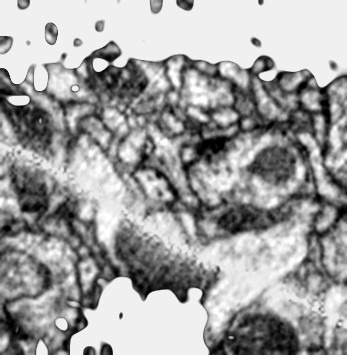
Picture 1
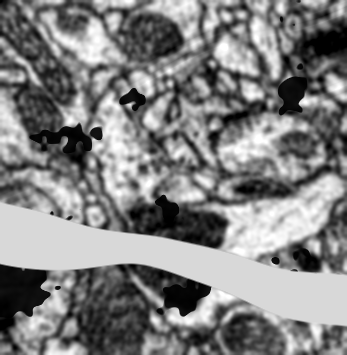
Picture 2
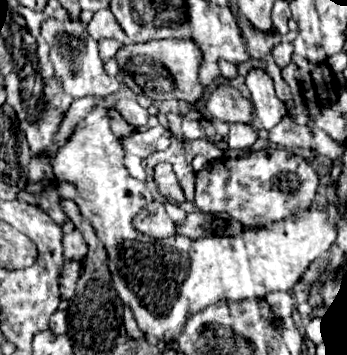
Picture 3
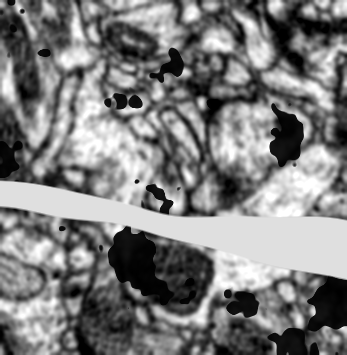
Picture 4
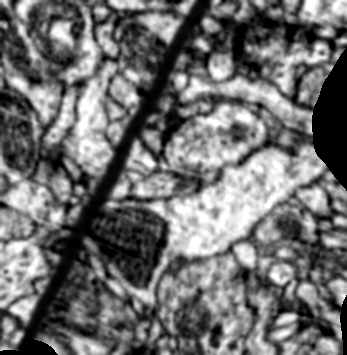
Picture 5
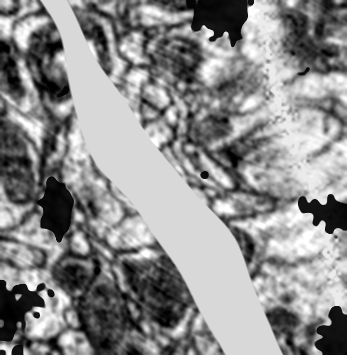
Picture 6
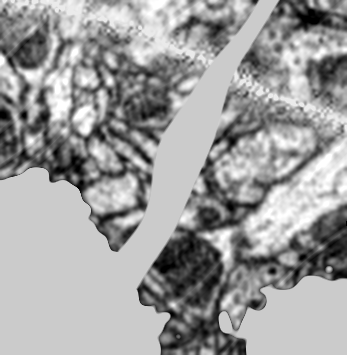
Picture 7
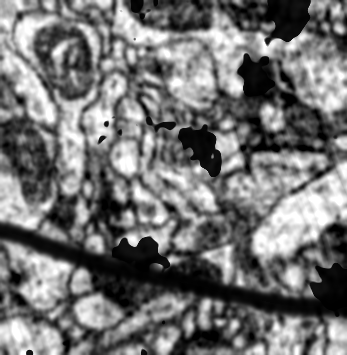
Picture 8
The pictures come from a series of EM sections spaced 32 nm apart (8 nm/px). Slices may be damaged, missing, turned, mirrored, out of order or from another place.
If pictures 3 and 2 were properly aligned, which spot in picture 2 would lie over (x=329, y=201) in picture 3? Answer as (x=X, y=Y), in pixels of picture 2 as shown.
(x=343, y=156)

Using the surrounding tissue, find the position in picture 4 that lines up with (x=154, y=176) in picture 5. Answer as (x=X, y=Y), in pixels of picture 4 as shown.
(x=202, y=177)

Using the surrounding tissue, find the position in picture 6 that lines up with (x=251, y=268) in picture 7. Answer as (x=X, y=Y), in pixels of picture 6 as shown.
(x=283, y=260)

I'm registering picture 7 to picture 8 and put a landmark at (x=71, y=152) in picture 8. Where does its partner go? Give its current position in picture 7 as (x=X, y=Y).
(x=35, y=123)

